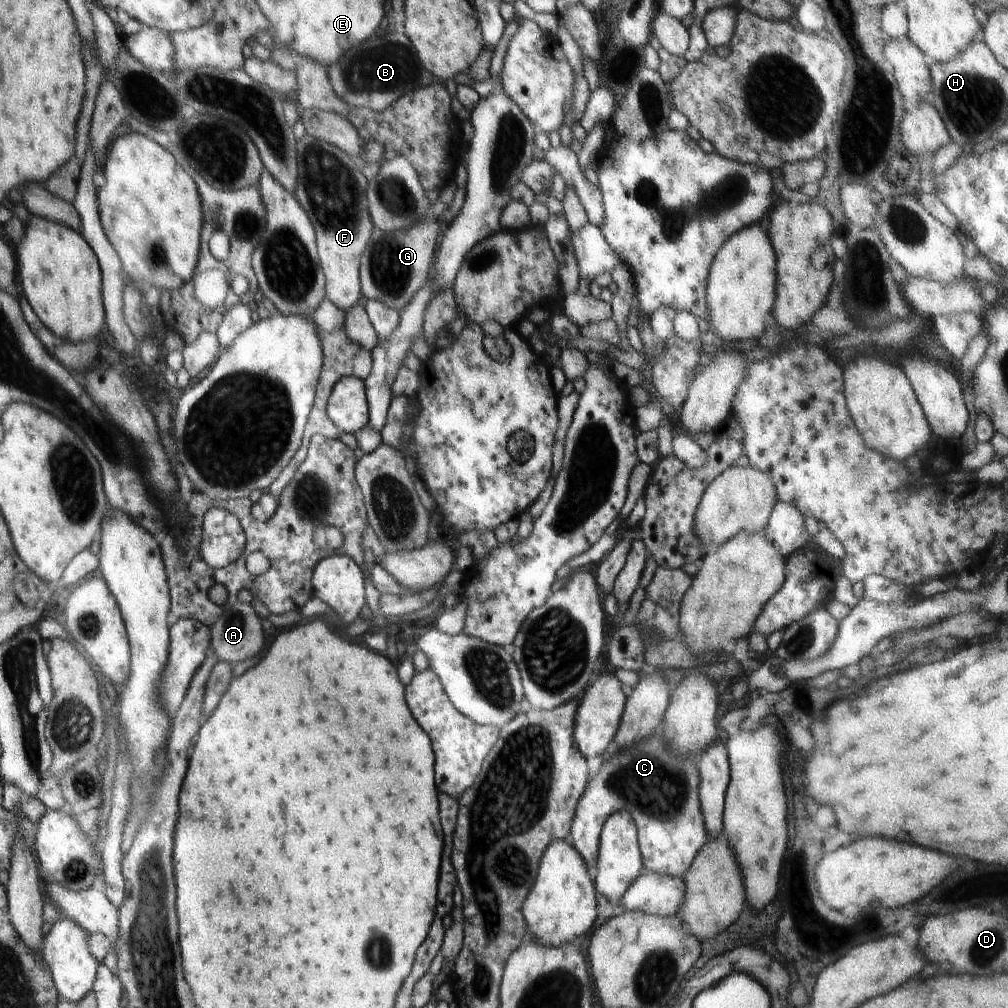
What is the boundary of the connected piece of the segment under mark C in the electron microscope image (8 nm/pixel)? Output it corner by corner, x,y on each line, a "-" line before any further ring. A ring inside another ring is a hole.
658,735
648,737
646,742
637,741
630,748
619,749
609,755
601,764
598,774
587,784
584,794
577,804
572,821
569,841
580,853
590,874
594,874
599,853
599,838
606,819
620,809
626,809
637,826
637,839
643,860
644,872
668,875
682,879
683,874
690,868
698,851
707,843
708,836
703,823
703,816
698,796
699,774
697,766
690,758
674,758
668,748
664,746

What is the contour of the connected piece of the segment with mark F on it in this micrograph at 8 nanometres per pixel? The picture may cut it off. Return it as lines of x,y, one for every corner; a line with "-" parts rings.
306,133
297,141
298,180
295,196
311,220
317,240
320,268
325,276
325,293
346,312
363,296
361,256
374,228
367,205
366,178
358,166
336,145

